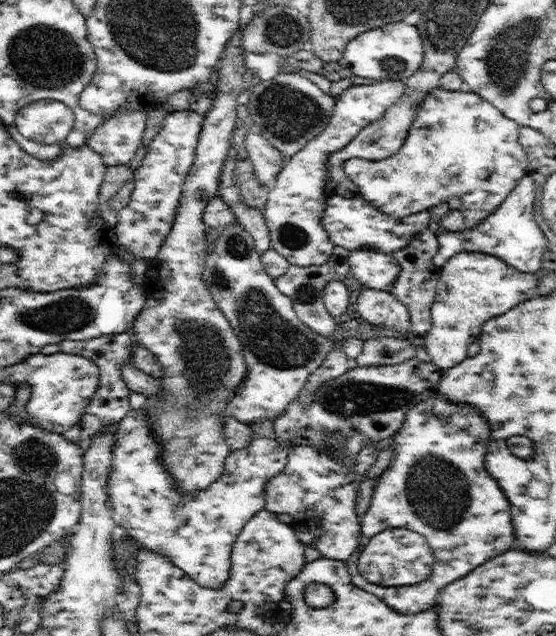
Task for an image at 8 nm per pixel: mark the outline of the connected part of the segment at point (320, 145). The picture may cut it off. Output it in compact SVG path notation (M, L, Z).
M384 80L376 84L353 85L336 98L329 124L305 148L299 150L277 175L277 186L268 192L266 207L261 211L270 230L273 250L290 264L301 267L322 266L333 254L334 244L324 238L321 217L323 213L323 179L329 158L346 148L355 136L371 123L383 118L388 108L397 104L405 94L403 80Z

